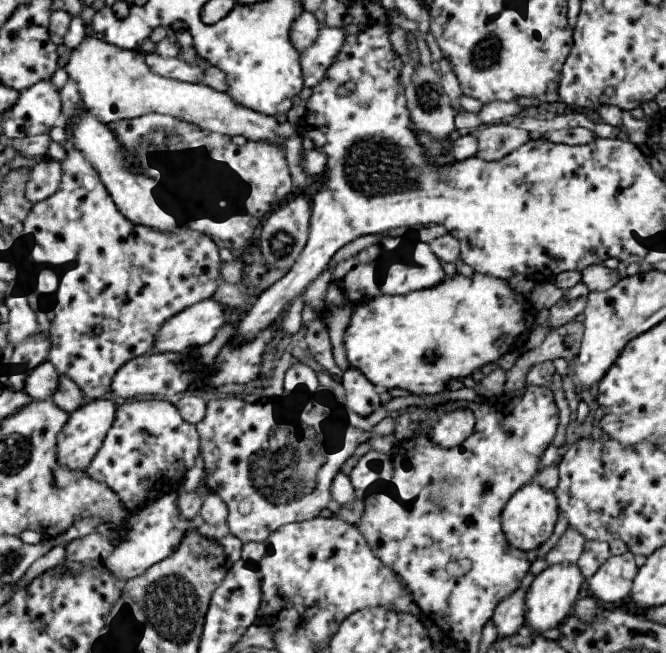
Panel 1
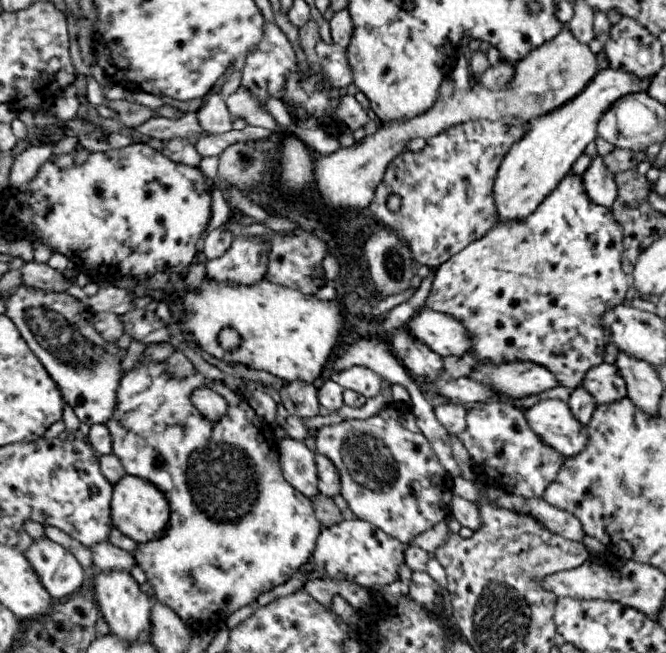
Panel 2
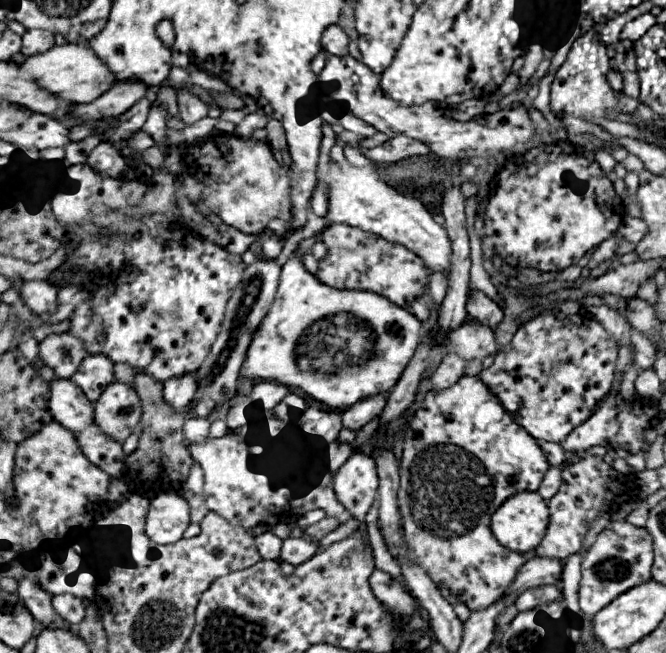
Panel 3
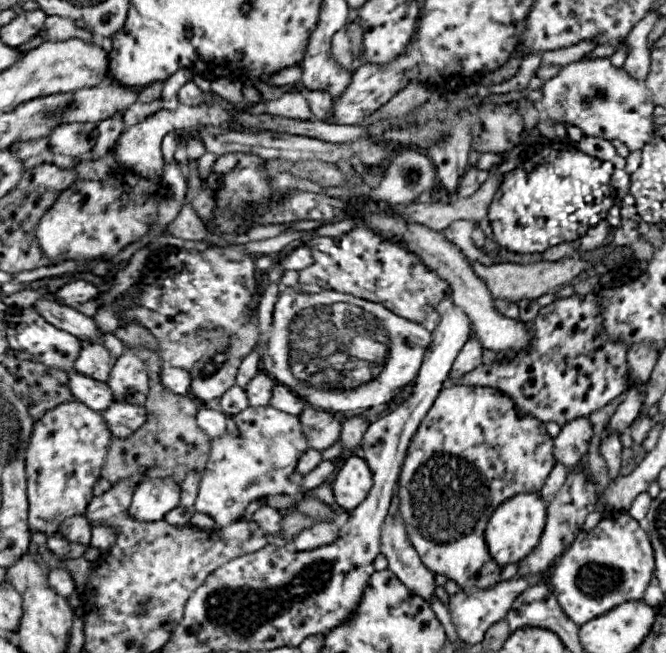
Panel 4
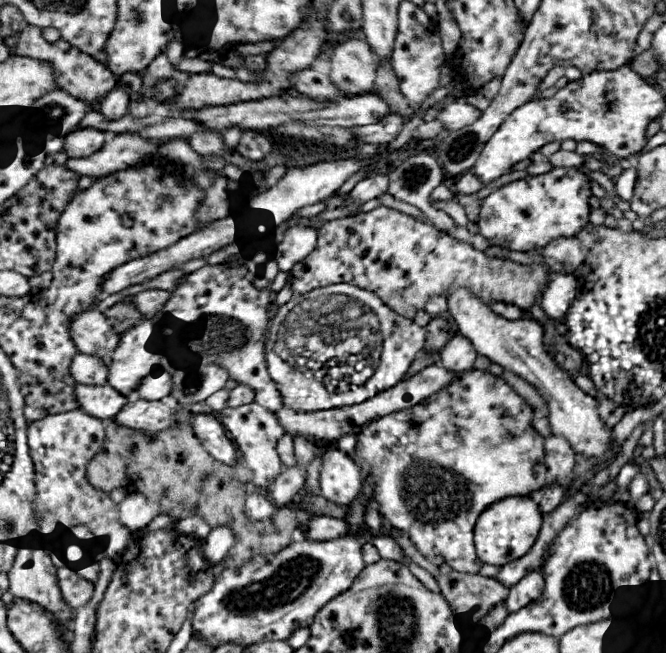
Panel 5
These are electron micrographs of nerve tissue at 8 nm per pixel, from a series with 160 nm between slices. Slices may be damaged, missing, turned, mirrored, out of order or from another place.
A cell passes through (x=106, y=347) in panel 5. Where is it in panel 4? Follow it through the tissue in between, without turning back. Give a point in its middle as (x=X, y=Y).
(x=64, y=318)

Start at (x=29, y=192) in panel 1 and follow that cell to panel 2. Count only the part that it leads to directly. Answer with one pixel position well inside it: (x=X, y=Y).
(x=599, y=184)

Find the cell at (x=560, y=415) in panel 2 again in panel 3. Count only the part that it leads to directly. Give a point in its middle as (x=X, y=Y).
(x=117, y=411)

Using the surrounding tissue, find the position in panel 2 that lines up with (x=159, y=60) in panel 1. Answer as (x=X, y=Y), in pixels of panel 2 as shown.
(x=495, y=58)

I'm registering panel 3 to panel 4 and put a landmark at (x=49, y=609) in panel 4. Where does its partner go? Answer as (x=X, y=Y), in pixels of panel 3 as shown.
(x=63, y=632)

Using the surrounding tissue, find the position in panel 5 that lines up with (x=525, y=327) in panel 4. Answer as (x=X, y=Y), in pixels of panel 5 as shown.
(x=519, y=328)

